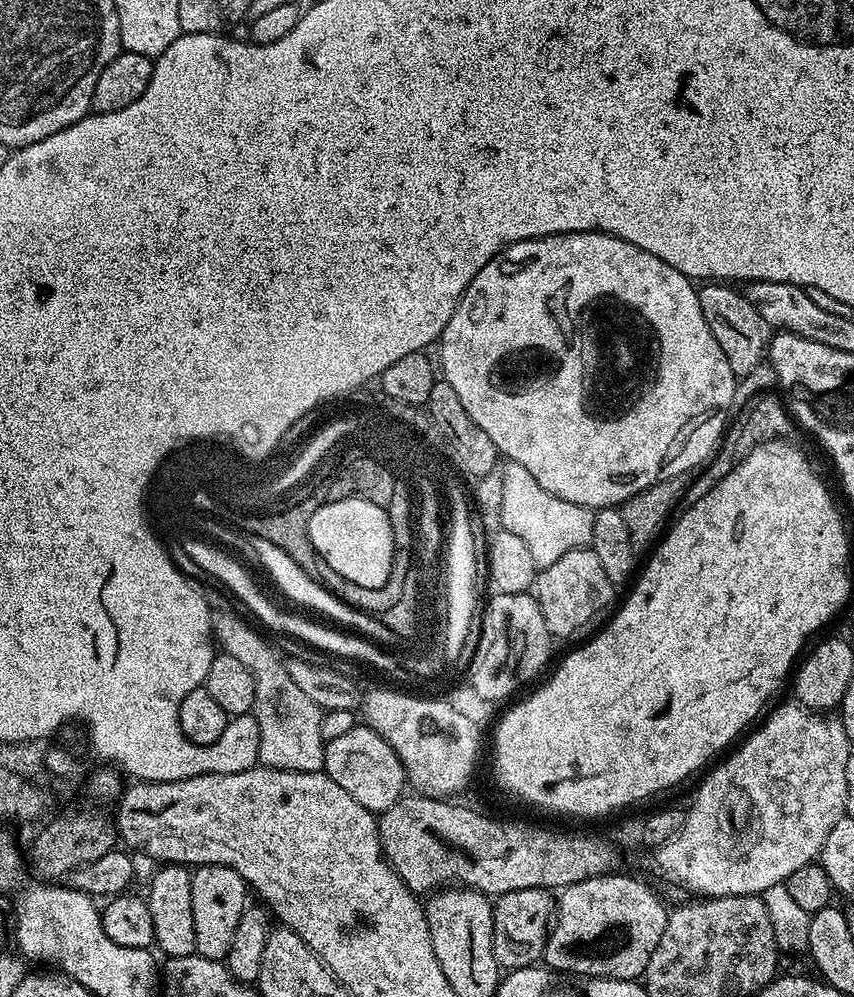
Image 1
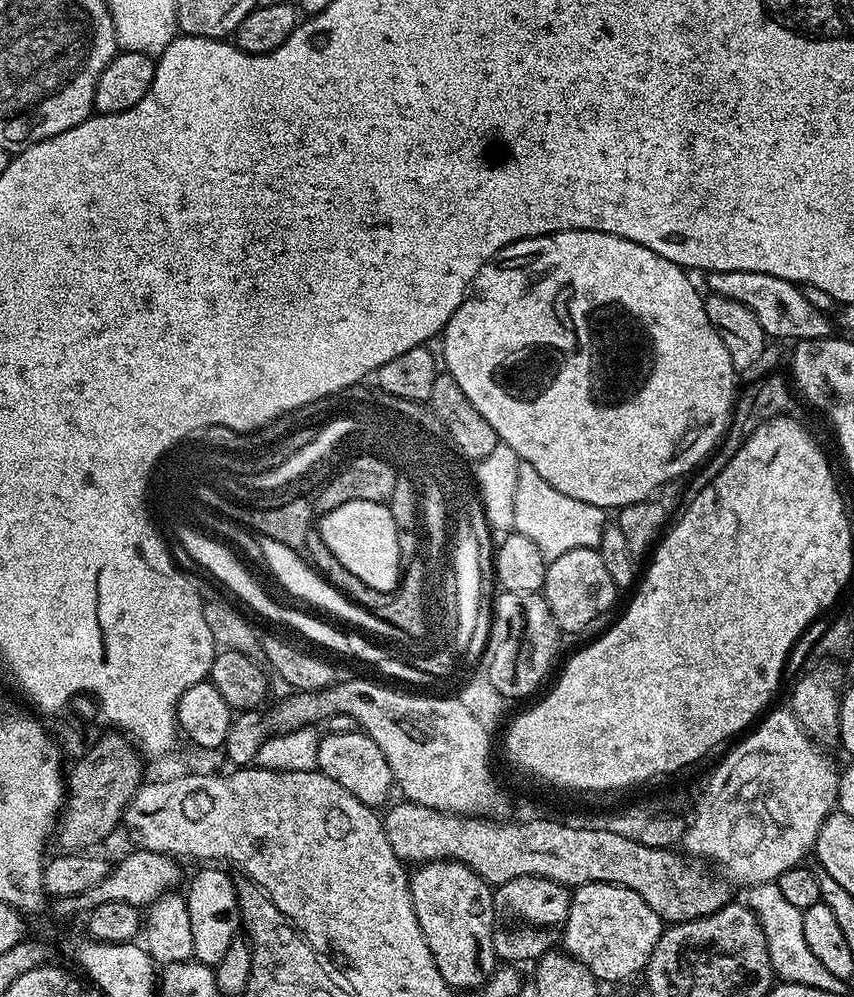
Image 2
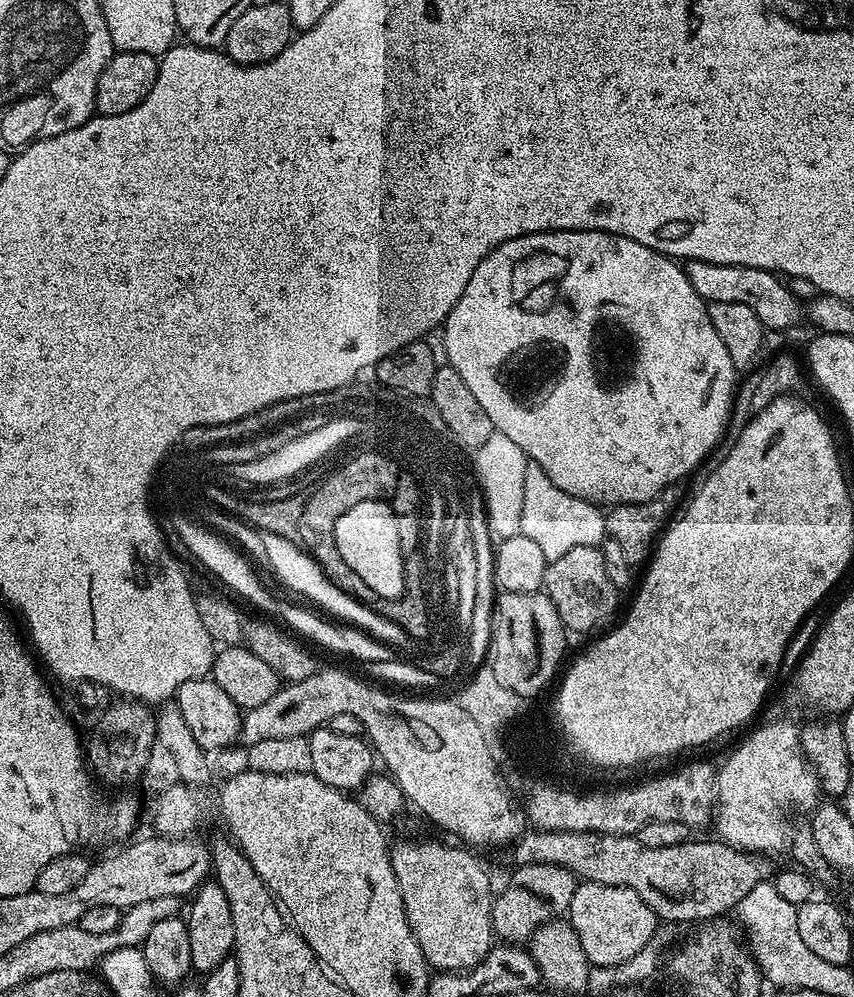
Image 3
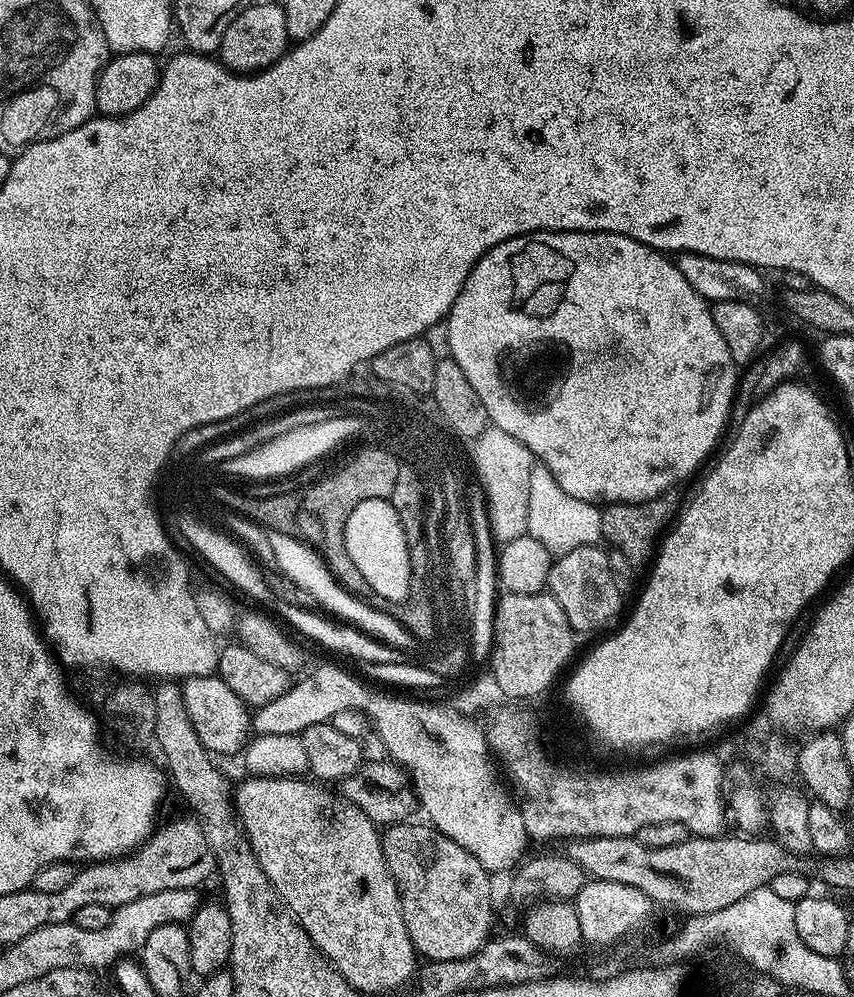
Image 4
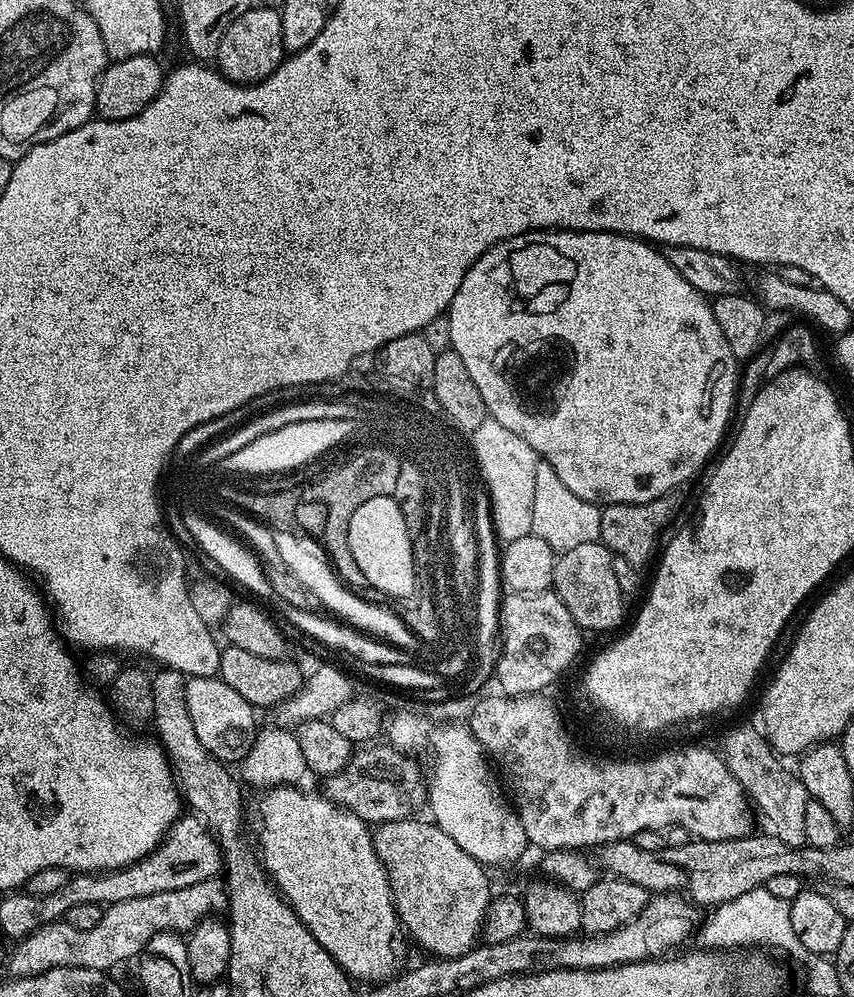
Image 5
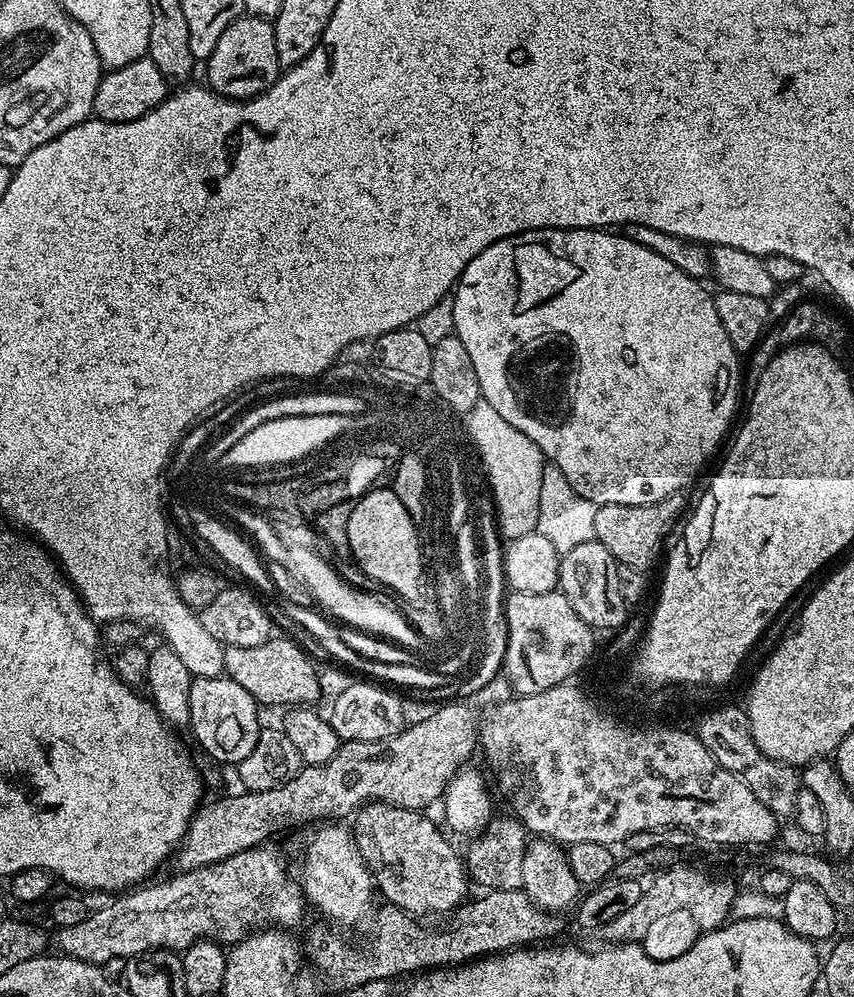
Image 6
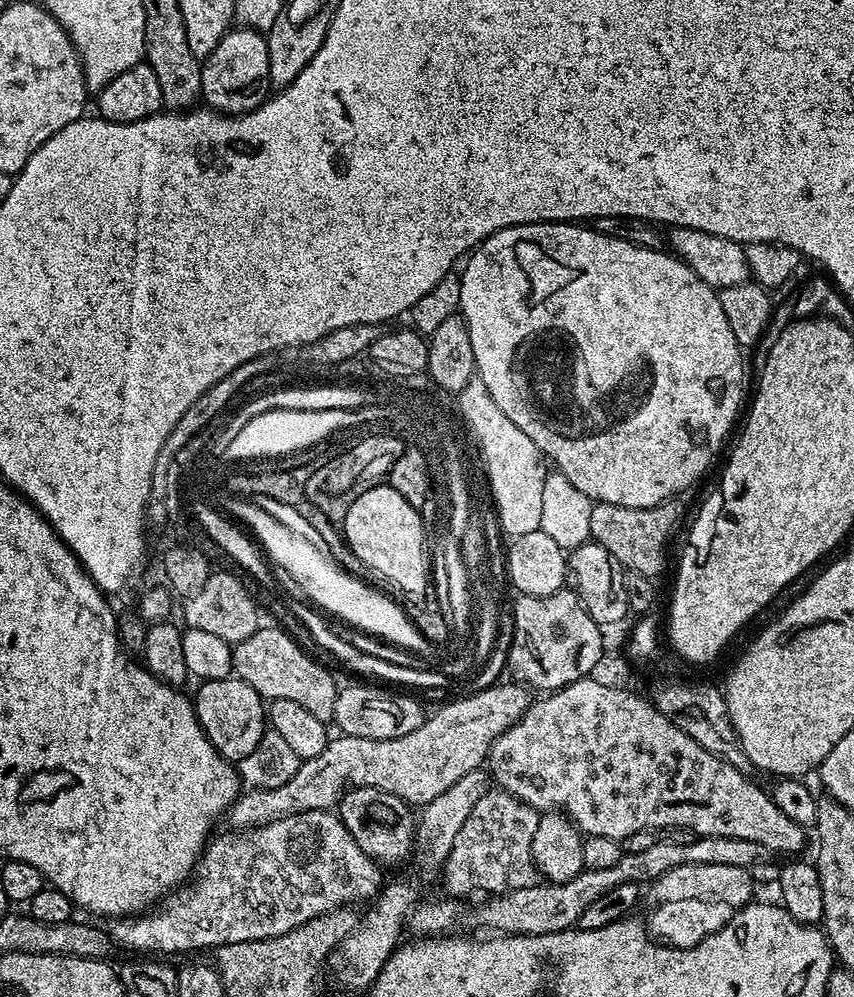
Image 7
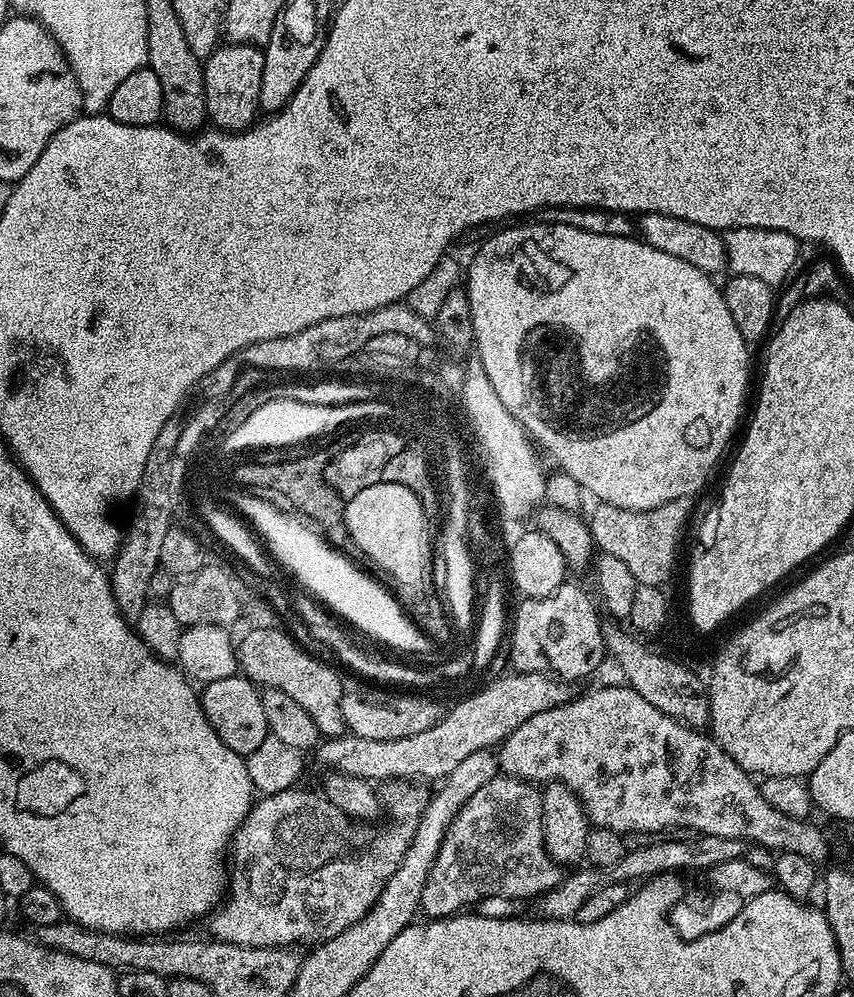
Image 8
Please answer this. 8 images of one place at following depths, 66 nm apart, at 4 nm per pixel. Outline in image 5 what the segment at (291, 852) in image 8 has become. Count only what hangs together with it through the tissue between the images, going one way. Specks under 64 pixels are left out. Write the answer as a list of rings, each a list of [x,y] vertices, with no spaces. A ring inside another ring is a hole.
[[[213,878],[198,882],[194,886],[186,886],[182,890],[166,890],[162,894],[150,894],[142,898],[130,898],[126,902],[107,905],[104,908],[102,922],[98,922],[98,926],[93,926],[90,930],[74,930],[74,926],[70,926],[67,922],[47,924],[34,930],[15,945],[16,953],[14,951],[11,953],[6,964],[9,972],[7,975],[12,978],[37,976],[51,968],[85,968],[86,970],[108,972],[115,964],[120,964],[123,960],[135,961],[140,951],[146,946],[146,942],[154,938],[154,934],[159,932],[187,934],[204,917],[223,913],[227,903],[228,893],[225,885],[219,879]]]

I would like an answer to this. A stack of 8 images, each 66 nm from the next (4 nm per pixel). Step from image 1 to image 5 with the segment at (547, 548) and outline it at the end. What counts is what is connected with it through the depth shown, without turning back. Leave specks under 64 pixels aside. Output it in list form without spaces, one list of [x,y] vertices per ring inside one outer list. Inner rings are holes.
[[[543,462],[537,463],[534,474],[532,535],[542,538],[542,542],[546,542],[557,554],[574,550],[574,546],[595,544],[600,538],[600,508],[573,494],[562,478],[554,474],[554,466]]]

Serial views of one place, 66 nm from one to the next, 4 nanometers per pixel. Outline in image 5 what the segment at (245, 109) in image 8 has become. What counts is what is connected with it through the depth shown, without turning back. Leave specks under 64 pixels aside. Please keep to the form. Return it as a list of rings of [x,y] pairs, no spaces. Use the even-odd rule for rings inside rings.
[[[253,6],[246,10],[246,14],[241,14],[238,18],[234,18],[234,22],[230,22],[230,30],[226,30],[226,34],[222,34],[222,42],[216,51],[214,64],[233,84],[257,84],[259,80],[265,80],[285,58],[286,53],[282,42],[282,18],[279,11],[267,6],[261,6],[261,8]]]

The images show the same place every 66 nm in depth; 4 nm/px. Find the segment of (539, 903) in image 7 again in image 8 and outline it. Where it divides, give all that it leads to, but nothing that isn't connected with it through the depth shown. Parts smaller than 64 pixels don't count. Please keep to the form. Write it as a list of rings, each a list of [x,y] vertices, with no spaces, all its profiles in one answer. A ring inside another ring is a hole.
[[[700,834],[694,836],[690,842],[660,842],[654,843],[651,846],[639,847],[638,850],[627,851],[620,863],[614,868],[609,869],[607,872],[605,869],[601,869],[595,866],[584,866],[575,869],[566,880],[562,881],[558,886],[552,890],[547,889],[542,896],[539,897],[538,903],[540,903],[539,912],[545,919],[573,919],[579,906],[585,902],[586,898],[593,893],[594,890],[600,889],[602,885],[606,885],[610,882],[613,883],[629,883],[632,880],[645,880],[656,875],[665,875],[673,872],[683,872],[686,868],[703,868],[703,870],[709,870],[716,865],[720,865],[722,862],[728,862],[732,860],[739,860],[747,853],[747,843],[740,839],[722,838],[721,835],[706,835]]]

